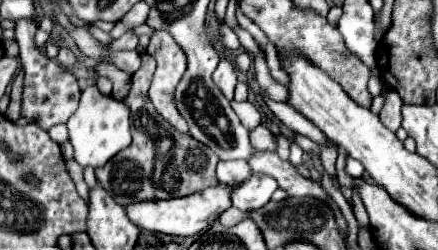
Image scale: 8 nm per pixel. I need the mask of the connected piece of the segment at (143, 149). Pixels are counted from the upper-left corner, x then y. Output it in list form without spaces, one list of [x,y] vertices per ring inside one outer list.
[[[143,53],[141,61],[143,65],[139,67],[139,73],[133,73],[131,89],[123,97],[123,103],[129,107],[131,113],[133,143],[121,153],[117,153],[103,169],[95,171],[99,185],[107,193],[111,193],[111,197],[115,197],[115,201],[123,207],[149,199],[185,197],[203,191],[203,187],[219,185],[215,177],[215,167],[219,163],[219,157],[207,145],[195,141],[191,135],[173,129],[153,109],[147,97],[147,89],[151,85],[155,71],[155,59],[149,53]]]

